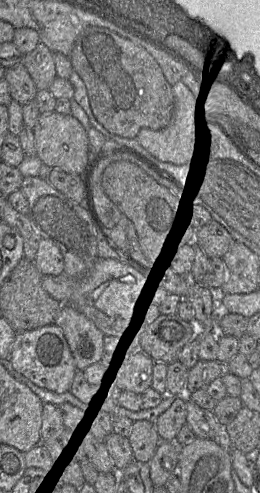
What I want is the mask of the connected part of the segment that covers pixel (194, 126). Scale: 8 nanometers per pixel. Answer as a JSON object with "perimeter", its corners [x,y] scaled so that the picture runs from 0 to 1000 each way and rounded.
{"perimeter":[[[700,168],[662,172],[669,221],[654,249],[627,262],[542,262],[519,284],[535,296],[623,329],[673,335],[731,333],[758,310],[781,274],[781,235],[754,201]]]}

